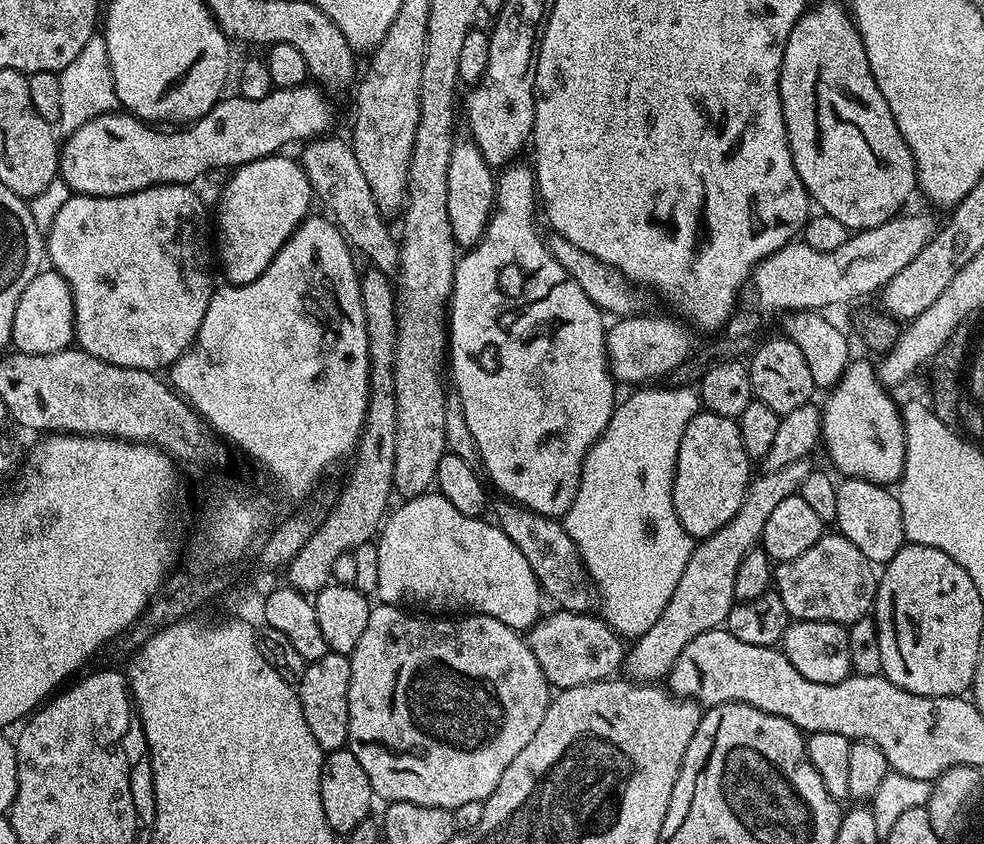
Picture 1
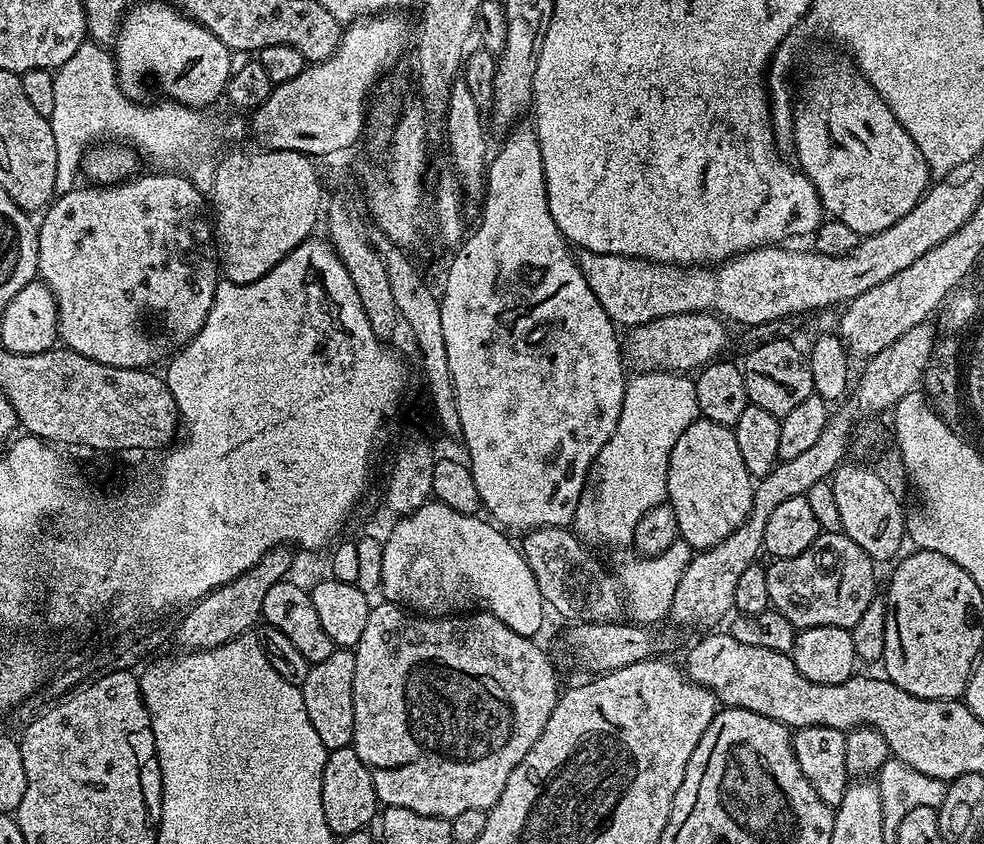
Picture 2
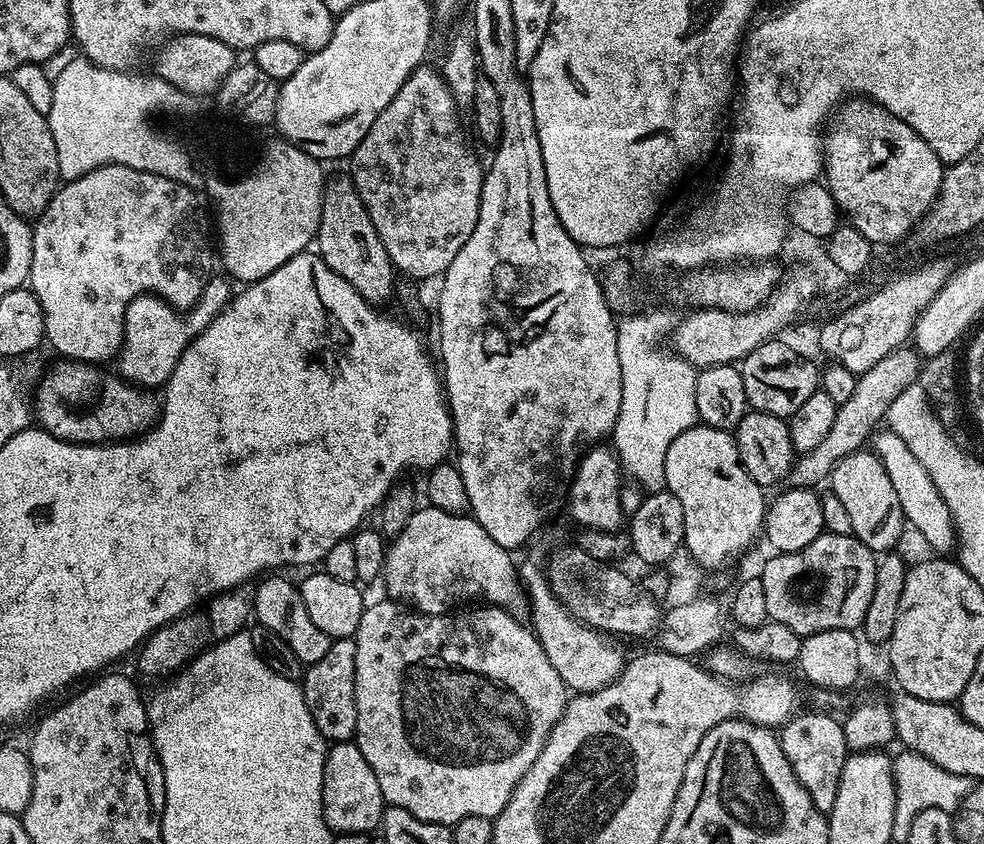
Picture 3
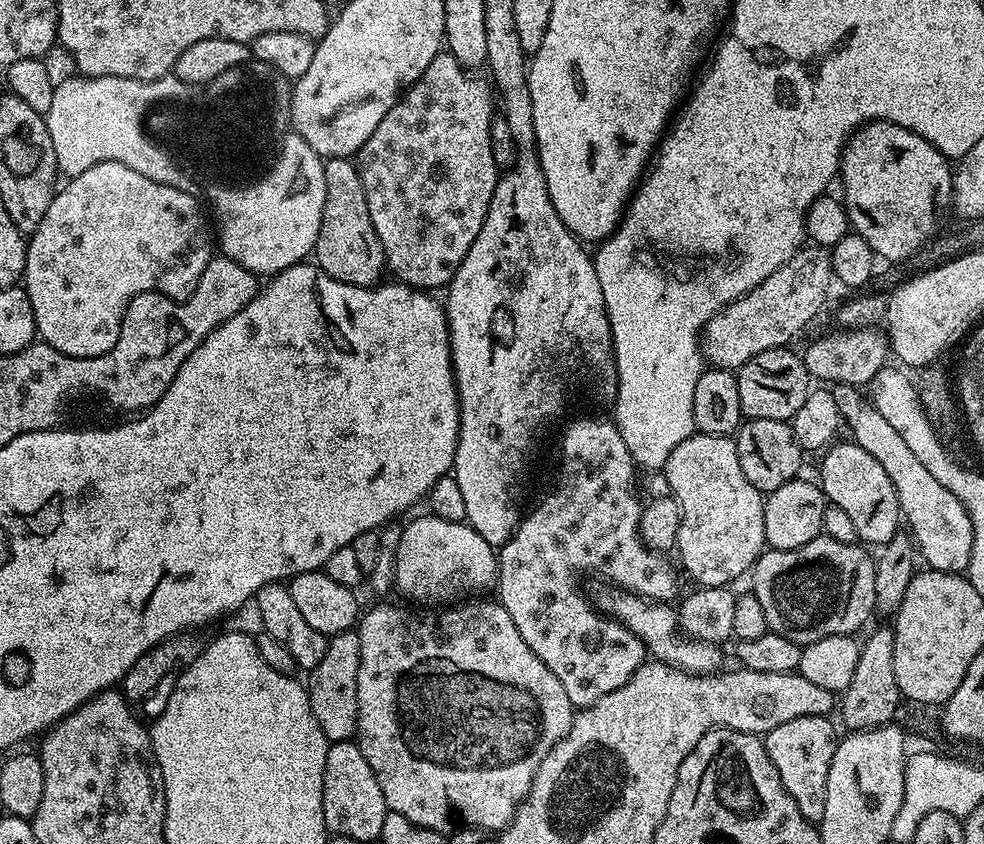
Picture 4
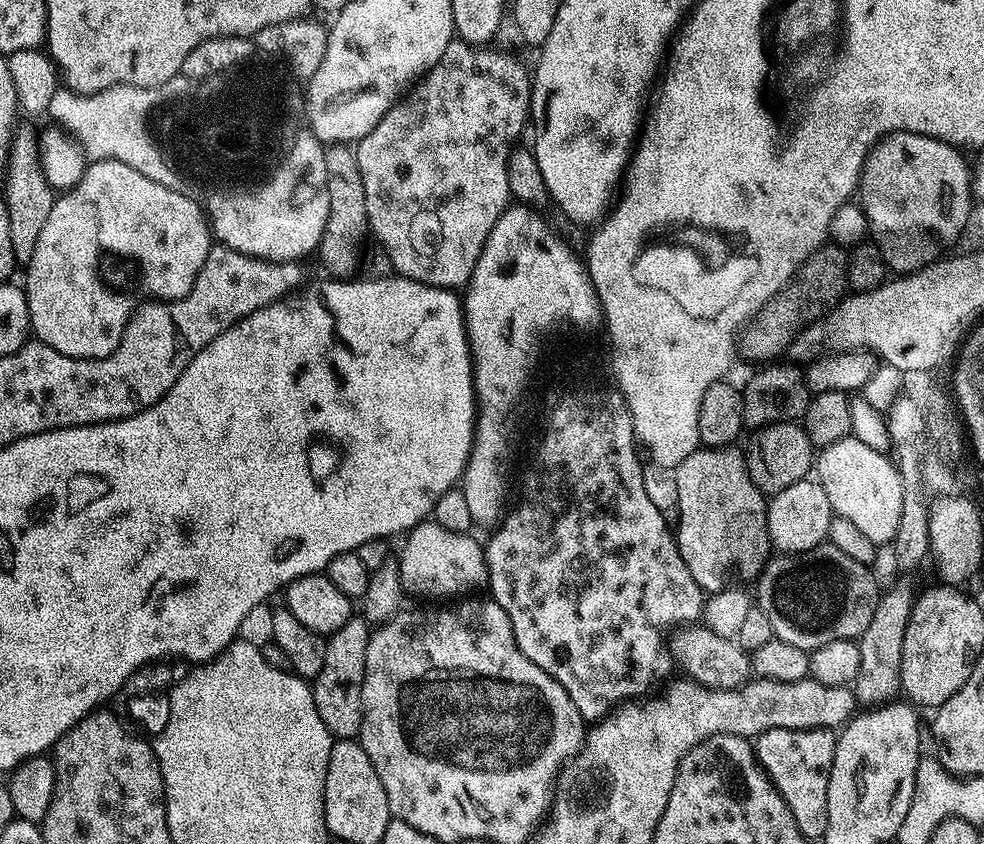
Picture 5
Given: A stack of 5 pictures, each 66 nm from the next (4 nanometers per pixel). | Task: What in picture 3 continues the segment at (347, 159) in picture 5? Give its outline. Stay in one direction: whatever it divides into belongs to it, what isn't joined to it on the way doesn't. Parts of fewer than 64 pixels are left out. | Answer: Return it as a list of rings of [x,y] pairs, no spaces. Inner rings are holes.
[[[329,175],[325,179],[322,214],[314,248],[324,259],[326,266],[330,266],[330,270],[334,270],[338,278],[350,282],[350,286],[354,286],[354,290],[362,294],[367,304],[384,306],[388,299],[393,299],[398,273],[386,254],[386,246],[382,246],[382,238],[378,238],[378,230],[374,230],[374,222],[370,222],[370,214],[366,214],[366,206],[351,175]]]

